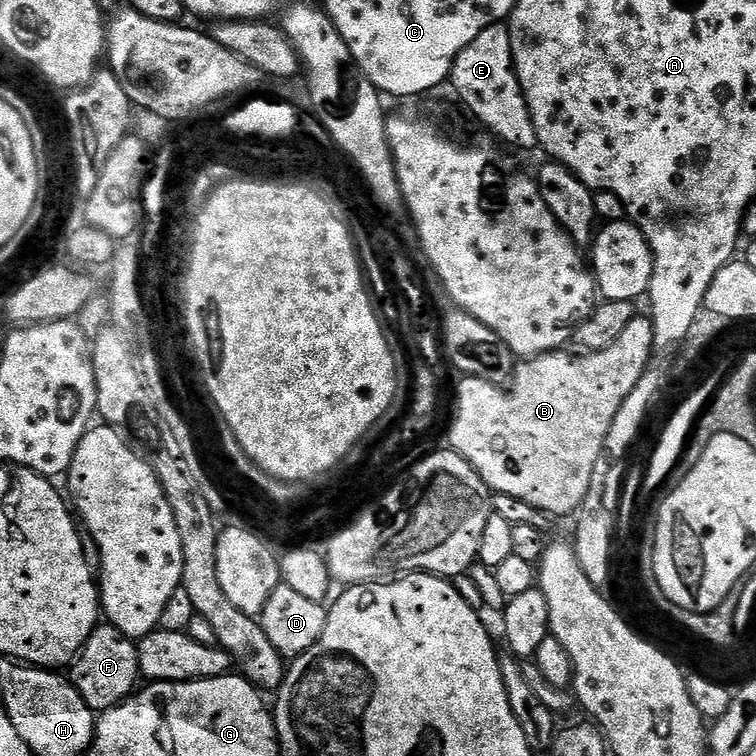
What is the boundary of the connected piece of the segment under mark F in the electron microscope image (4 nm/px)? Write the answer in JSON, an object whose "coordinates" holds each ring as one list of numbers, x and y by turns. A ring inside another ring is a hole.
{"coordinates":[[107,622,97,624,70,668,70,679,92,711,103,714,117,708,137,691,141,683,137,641]]}

